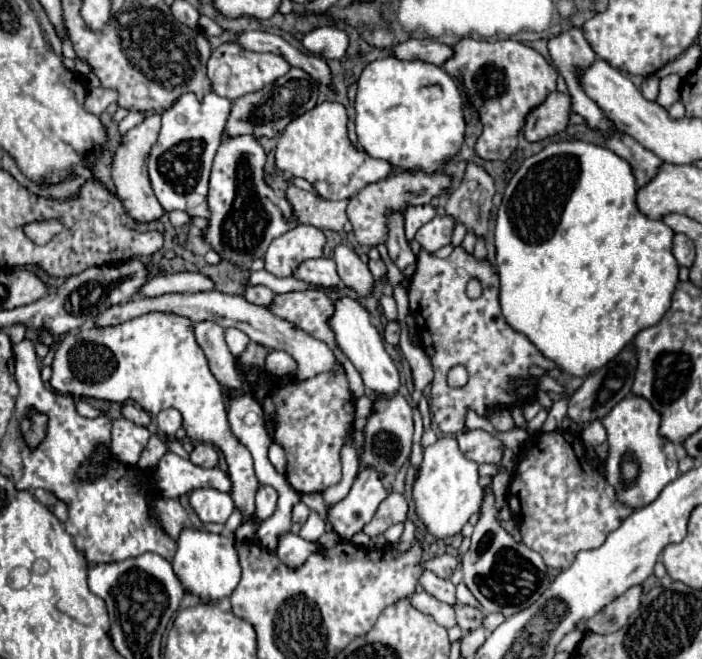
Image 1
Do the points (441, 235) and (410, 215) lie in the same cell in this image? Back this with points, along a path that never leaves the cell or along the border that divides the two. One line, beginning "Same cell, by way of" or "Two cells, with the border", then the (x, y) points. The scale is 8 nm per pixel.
Two cells, with the border (414, 241), (416, 231), (419, 230), (421, 226), (424, 226), (425, 224), (431, 222), (431, 220), (433, 220), (433, 218), (435, 218), (436, 215)

